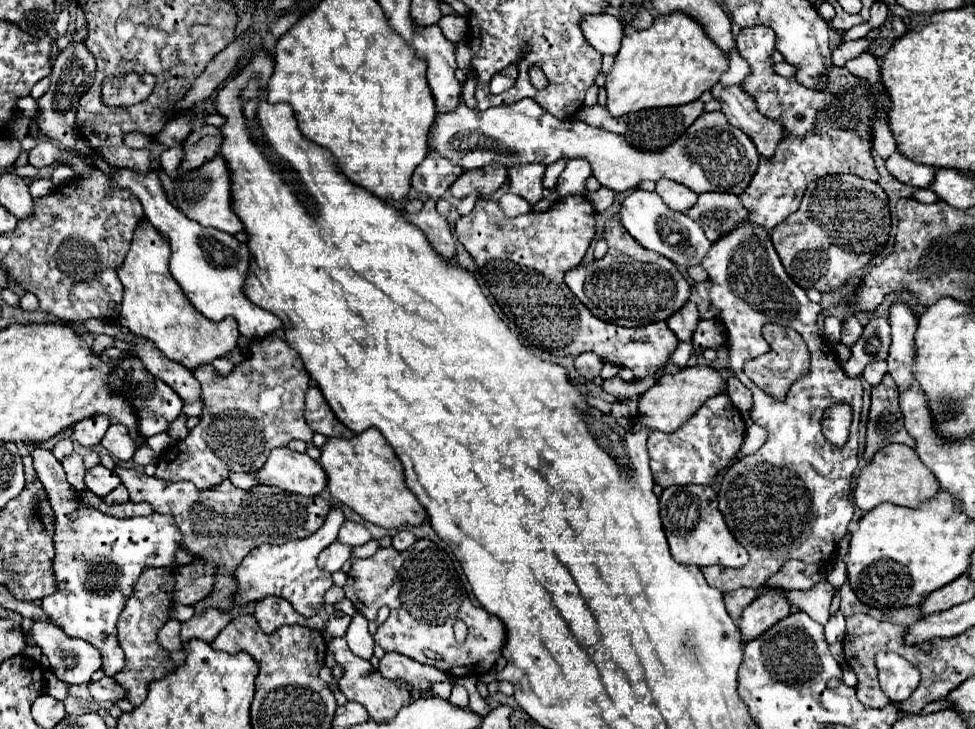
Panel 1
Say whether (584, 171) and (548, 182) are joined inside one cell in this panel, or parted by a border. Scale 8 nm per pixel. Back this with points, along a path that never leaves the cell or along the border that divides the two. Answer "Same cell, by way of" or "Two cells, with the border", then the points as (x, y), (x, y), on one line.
Two cells, with the border (555, 188), (559, 175), (563, 172), (563, 169), (565, 168), (566, 161)

